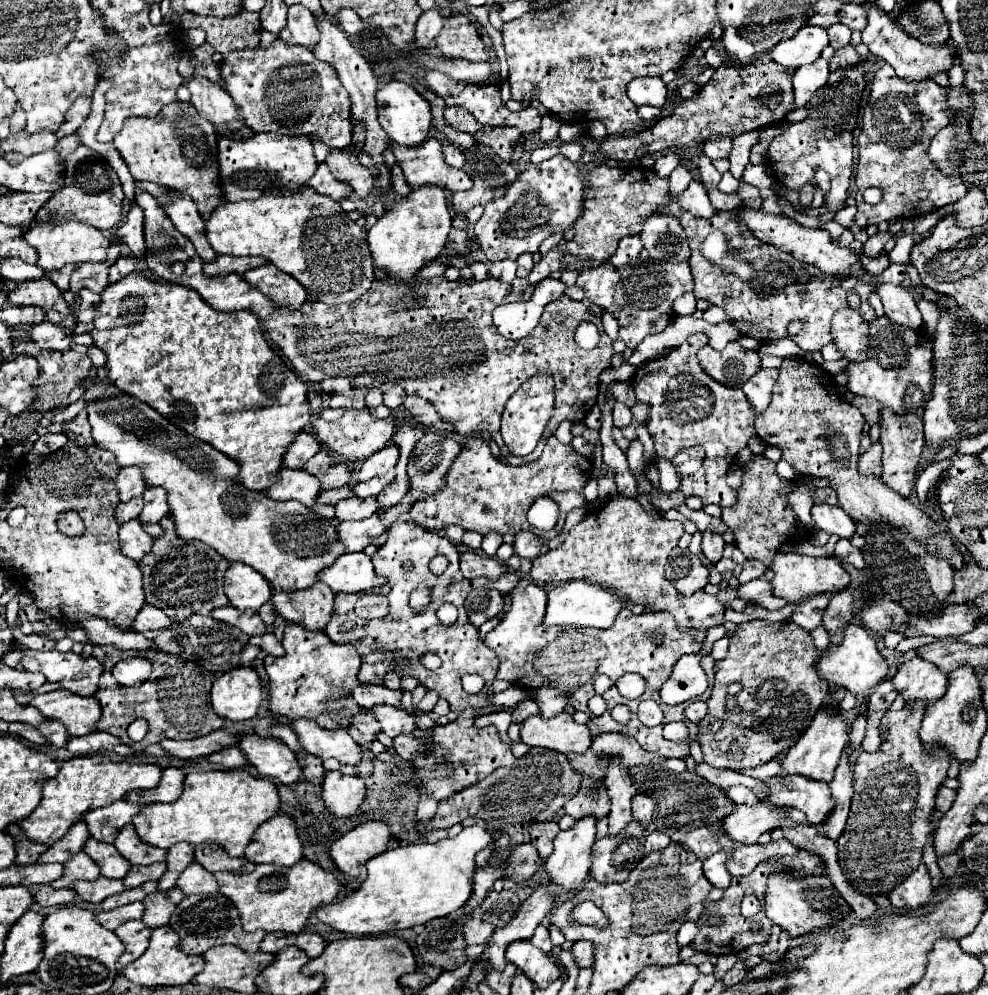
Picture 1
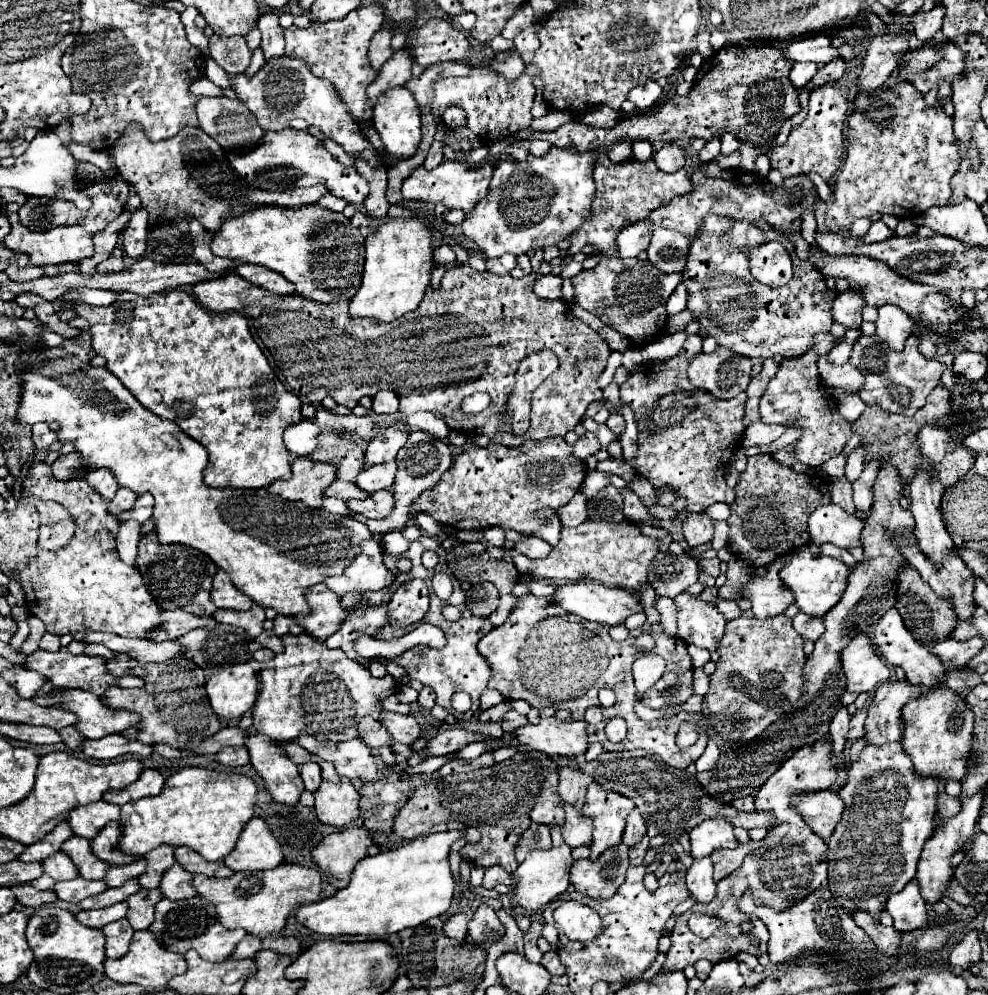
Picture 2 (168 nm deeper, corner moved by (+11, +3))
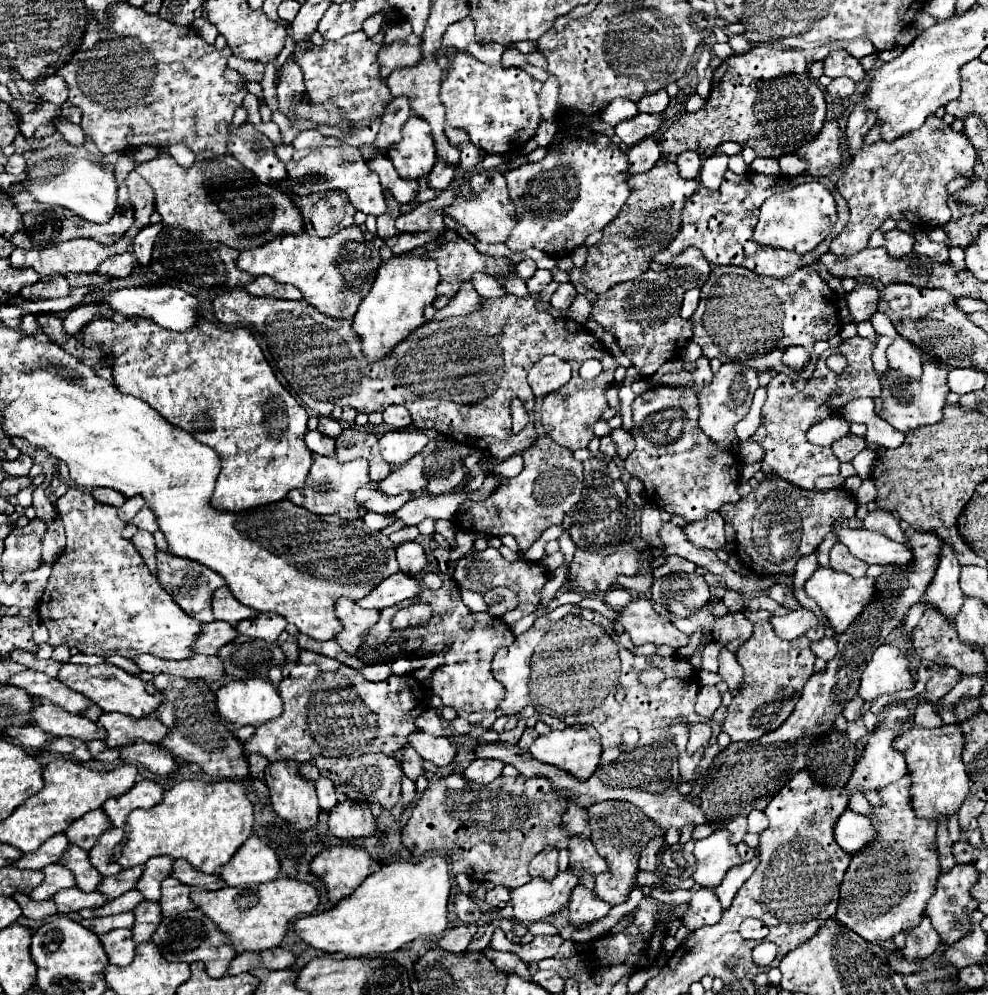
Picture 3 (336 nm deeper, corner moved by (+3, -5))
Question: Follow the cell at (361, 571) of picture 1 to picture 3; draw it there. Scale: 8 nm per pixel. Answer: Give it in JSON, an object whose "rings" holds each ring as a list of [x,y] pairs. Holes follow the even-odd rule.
{"rings":[[[395,573],[387,579],[383,579],[365,599],[357,599],[359,607],[365,609],[385,609],[385,607],[393,607],[399,605],[407,599],[413,599],[421,593],[419,583],[405,573]]]}

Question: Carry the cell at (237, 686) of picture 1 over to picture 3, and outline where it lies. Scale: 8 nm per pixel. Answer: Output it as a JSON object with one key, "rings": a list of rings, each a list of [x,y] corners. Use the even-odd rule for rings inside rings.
{"rings":[[[239,679],[231,681],[217,691],[217,709],[221,717],[237,727],[263,725],[281,715],[283,701],[271,681],[265,679]]]}

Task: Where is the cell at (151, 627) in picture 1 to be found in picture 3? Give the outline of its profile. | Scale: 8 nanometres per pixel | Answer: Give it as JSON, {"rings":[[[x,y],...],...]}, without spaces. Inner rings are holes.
{"rings":[[[211,621],[201,625],[201,635],[197,635],[193,643],[193,651],[203,655],[217,655],[217,649],[233,641],[235,637],[237,637],[237,631],[233,625],[225,621]]]}

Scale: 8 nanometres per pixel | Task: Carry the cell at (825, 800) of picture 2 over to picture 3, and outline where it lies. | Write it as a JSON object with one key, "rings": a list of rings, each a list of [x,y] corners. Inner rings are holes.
{"rings":[[[845,809],[835,823],[835,841],[847,853],[857,853],[861,847],[869,845],[875,839],[875,831],[869,819],[861,813]]]}

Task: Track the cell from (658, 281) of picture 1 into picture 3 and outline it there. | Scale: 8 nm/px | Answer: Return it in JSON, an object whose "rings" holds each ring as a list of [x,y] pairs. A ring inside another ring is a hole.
{"rings":[[[647,269],[637,279],[619,283],[597,295],[597,301],[591,305],[591,319],[605,331],[611,331],[617,337],[621,351],[631,359],[643,377],[649,377],[665,361],[679,357],[693,337],[691,321],[679,317],[683,293],[683,287],[671,281],[665,271]]]}

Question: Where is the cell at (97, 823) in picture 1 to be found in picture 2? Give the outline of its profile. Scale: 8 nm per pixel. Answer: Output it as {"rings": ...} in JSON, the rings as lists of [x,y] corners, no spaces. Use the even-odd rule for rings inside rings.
{"rings":[[[105,801],[79,805],[69,815],[71,831],[85,839],[93,839],[109,821],[119,821],[119,807]]]}

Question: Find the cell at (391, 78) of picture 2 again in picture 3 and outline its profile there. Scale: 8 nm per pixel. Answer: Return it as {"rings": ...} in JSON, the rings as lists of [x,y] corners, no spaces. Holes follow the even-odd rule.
{"rings":[[[401,95],[389,101],[389,107],[385,107],[385,113],[381,115],[381,129],[379,135],[375,139],[375,147],[379,151],[387,151],[393,143],[401,141],[401,127],[403,123],[409,119],[411,115],[411,107],[409,107],[409,97]]]}

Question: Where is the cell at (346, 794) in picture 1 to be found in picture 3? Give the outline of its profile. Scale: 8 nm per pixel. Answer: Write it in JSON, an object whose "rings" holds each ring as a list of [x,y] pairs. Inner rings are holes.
{"rings":[[[345,799],[329,811],[329,833],[339,839],[369,837],[375,833],[375,819],[369,803],[353,803]]]}

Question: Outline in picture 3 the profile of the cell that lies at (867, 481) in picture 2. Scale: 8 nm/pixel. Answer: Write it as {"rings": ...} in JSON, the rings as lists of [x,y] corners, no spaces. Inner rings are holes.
{"rings":[[[883,509],[869,511],[865,521],[863,521],[863,527],[871,529],[871,531],[879,531],[879,533],[887,535],[889,539],[897,541],[897,543],[905,543],[907,541],[903,529],[899,527],[899,521],[893,517],[891,511],[883,511]]]}

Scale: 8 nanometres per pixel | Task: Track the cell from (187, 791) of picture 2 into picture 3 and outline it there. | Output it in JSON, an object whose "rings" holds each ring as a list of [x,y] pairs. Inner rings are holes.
{"rings":[[[181,781],[165,791],[165,797],[153,809],[137,809],[129,815],[121,857],[115,861],[123,867],[143,865],[155,855],[187,859],[203,873],[217,873],[253,833],[253,803],[247,799],[241,783],[235,781]]]}

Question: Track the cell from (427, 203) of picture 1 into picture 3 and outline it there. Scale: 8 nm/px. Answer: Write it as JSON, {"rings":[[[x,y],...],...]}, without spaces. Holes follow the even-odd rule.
{"rings":[[[393,255],[379,265],[375,283],[353,317],[353,329],[363,339],[361,349],[369,361],[377,361],[387,355],[401,339],[425,323],[423,309],[433,305],[437,297],[437,283],[437,261],[429,257]]]}

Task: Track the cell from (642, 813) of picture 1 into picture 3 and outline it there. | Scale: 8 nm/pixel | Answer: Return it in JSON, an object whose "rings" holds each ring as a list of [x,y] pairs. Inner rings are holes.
{"rings":[[[657,837],[643,847],[643,851],[639,855],[639,869],[645,869],[645,871],[655,871],[657,869],[655,855],[661,849],[661,845],[663,845],[663,837]]]}

